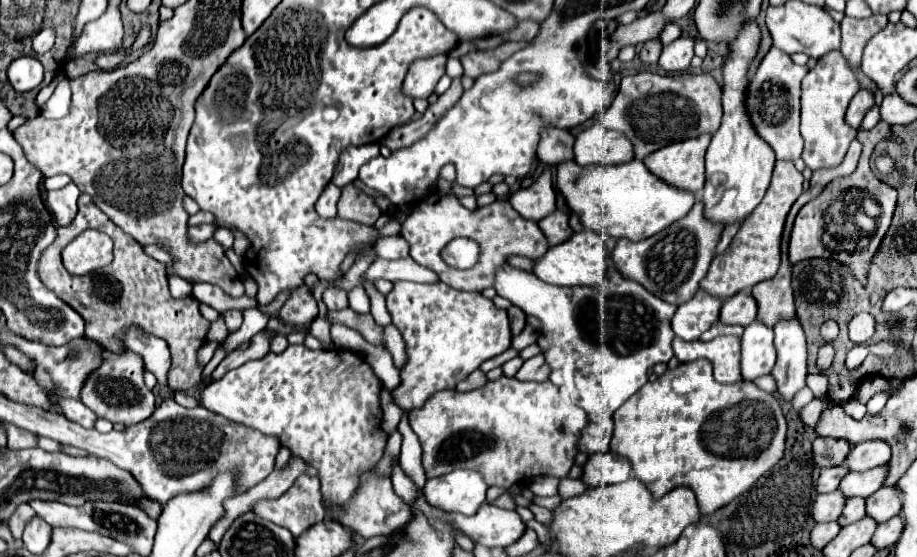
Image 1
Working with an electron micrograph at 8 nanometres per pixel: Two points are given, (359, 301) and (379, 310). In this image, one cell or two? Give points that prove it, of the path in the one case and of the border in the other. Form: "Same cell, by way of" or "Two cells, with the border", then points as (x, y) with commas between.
Two cells, with the border (362, 284), (363, 287), (366, 289), (368, 296), (370, 297), (371, 313)

